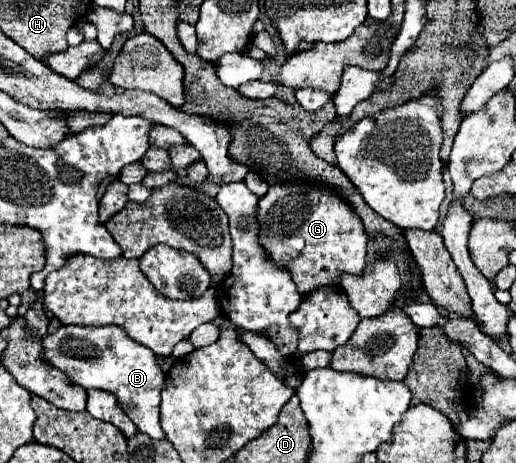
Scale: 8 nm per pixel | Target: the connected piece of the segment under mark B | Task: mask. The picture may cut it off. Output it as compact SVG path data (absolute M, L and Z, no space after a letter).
M59 327L43 339L45 359L61 369L73 383L85 389L109 391L123 405L123 411L135 427L153 439L163 439L165 433L159 423L161 391L165 387L165 373L159 367L159 357L127 337L119 327Z

